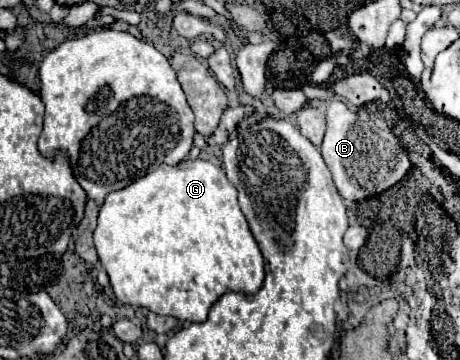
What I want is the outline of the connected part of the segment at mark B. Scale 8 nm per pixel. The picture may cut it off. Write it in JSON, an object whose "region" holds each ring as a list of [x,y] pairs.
{"region":[[[332,99],[328,103],[326,117],[328,117],[328,127],[324,141],[320,145],[320,153],[332,171],[338,193],[346,201],[368,199],[390,189],[412,167],[406,149],[400,145],[400,141],[388,127],[386,129],[370,127],[368,123],[360,121],[360,117],[352,113],[344,101]]]}

